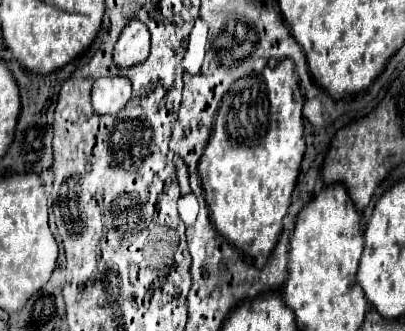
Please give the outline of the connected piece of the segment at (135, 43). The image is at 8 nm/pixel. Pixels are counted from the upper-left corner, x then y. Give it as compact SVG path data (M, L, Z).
M131 19L123 29L113 59L119 67L133 67L149 57L149 29L139 19Z

